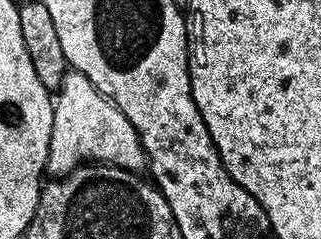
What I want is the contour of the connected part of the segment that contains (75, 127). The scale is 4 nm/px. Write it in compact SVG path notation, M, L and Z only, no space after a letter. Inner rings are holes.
M69 70L54 93L53 134L49 138L49 158L46 175L58 178L69 175L82 164L102 162L114 168L124 168L130 172L142 173L147 168L147 155L141 146L141 138L121 114L121 110L112 100L102 96L85 78L85 74Z

